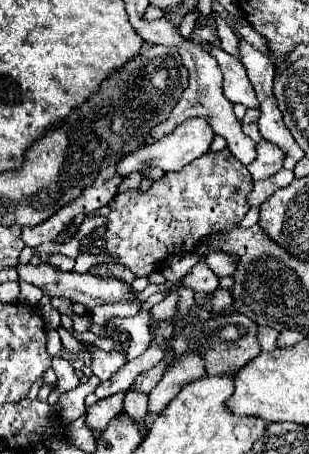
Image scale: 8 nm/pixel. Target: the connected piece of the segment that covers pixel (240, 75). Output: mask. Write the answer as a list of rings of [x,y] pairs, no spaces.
[[[220,43],[208,49],[210,55],[218,61],[218,67],[224,77],[224,95],[230,103],[242,103],[248,109],[256,109],[260,103],[256,99],[256,93],[252,89],[250,79],[246,77],[246,71],[240,61],[236,61],[232,55],[226,55],[226,51],[220,49]]]

